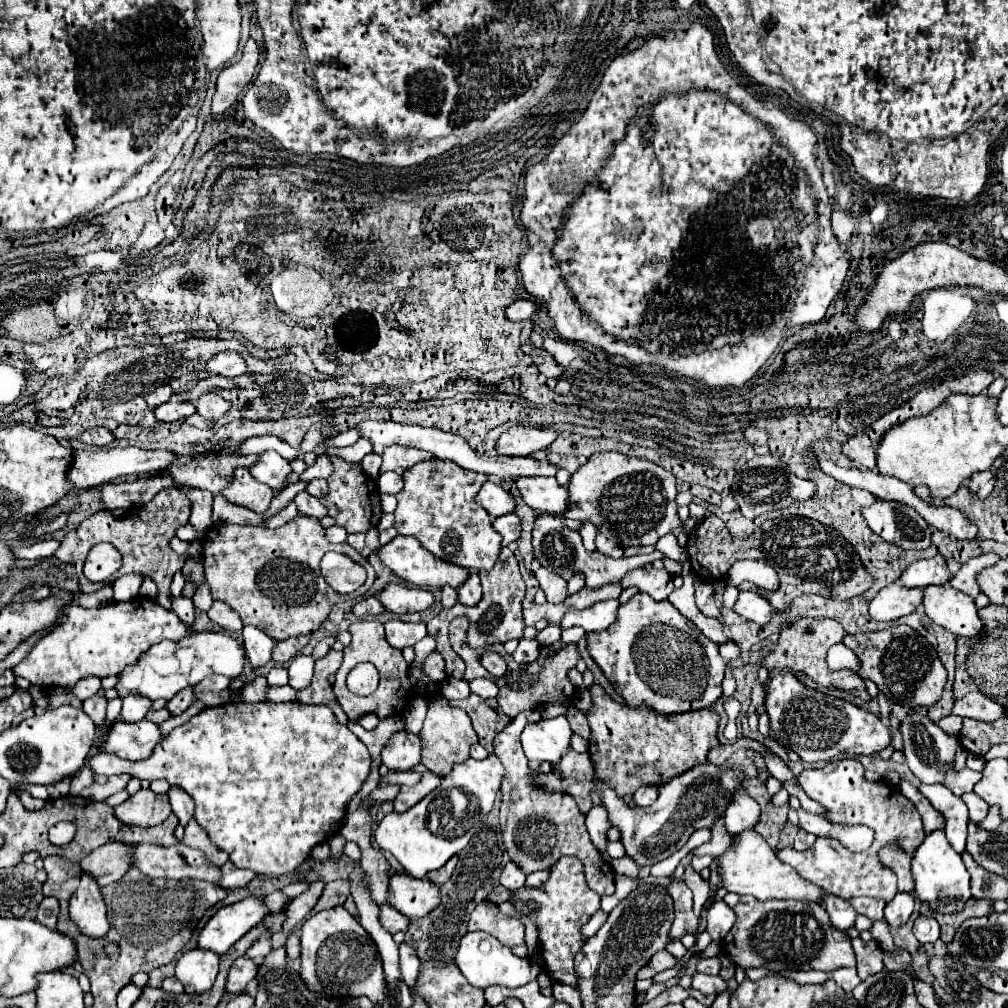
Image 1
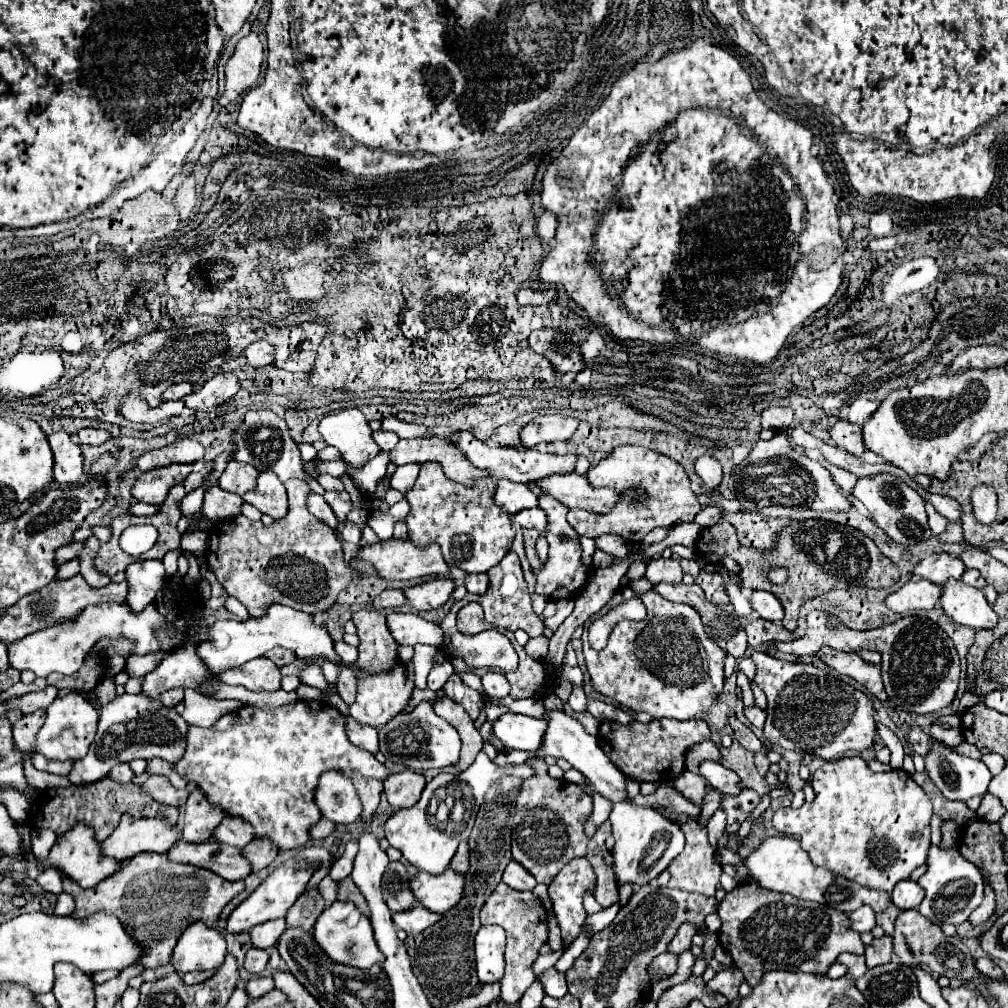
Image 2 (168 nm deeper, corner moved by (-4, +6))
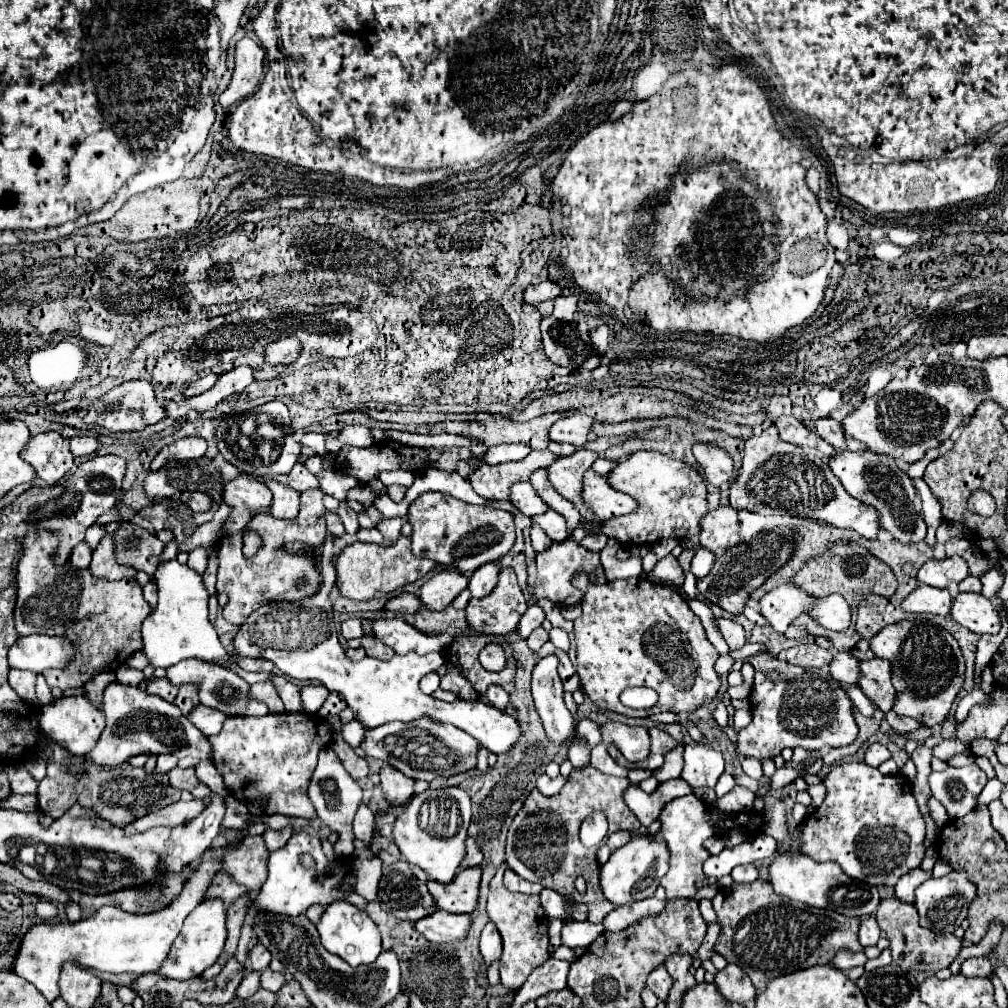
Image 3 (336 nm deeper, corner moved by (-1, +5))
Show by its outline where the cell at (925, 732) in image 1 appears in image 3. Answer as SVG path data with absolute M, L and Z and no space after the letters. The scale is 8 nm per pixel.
M977 764L929 774L931 792L945 806L951 818L961 818L975 810L977 798L985 784L987 776Z

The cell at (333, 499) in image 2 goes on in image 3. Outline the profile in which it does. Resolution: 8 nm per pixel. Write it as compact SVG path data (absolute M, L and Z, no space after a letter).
M341 502L341 506L339 506L339 518L341 518L341 522L343 522L343 526L345 526L345 530L347 530L347 534L351 534L351 536L355 536L357 534L357 530L359 530L359 522L357 522L357 512L355 510L351 510L345 502Z

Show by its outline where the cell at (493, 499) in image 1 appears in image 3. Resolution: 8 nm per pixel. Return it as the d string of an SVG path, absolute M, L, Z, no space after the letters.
M517 482L511 490L511 504L517 506L525 516L537 516L549 510L541 496L535 492L535 488L529 482Z

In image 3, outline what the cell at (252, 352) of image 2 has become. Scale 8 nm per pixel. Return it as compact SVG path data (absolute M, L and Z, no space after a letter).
M281 338L277 342L267 344L265 348L265 362L269 364L293 364L301 356L301 342L299 338Z

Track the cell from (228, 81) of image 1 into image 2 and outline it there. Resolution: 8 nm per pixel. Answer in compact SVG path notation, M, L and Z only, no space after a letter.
M250 33L238 41L234 55L226 63L226 89L220 97L220 105L236 101L244 91L260 83L260 67L264 61L264 47L258 33Z

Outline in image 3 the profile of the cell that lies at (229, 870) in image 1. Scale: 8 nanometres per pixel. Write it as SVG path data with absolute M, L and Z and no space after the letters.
M287 826L287 828L283 828L283 830L267 830L267 832L263 834L263 838L265 838L265 844L267 844L269 852L279 850L281 846L285 846L287 840L291 838L291 834L293 834L293 828L291 828L291 826Z

